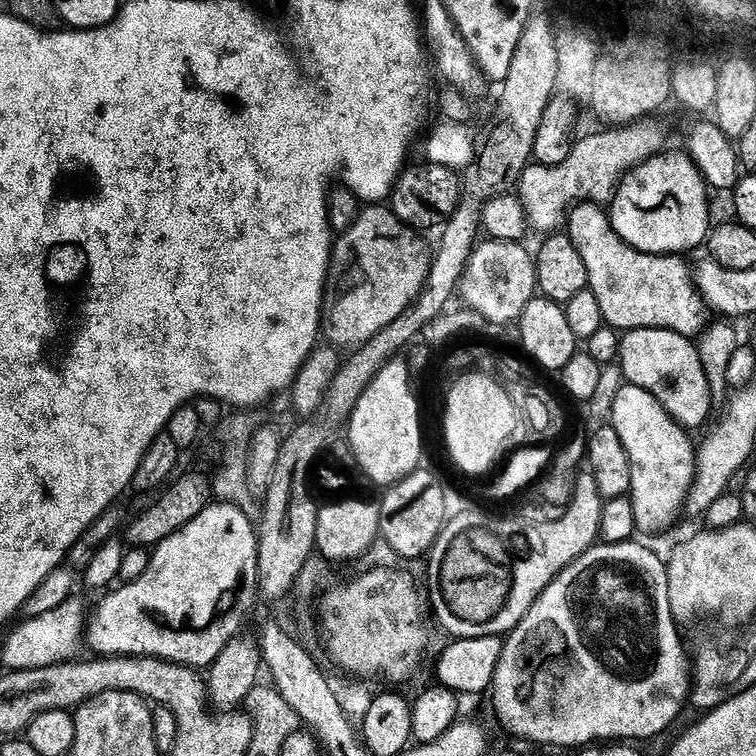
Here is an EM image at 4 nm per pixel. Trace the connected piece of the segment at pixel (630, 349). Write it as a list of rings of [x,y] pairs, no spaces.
[[[660,328],[625,331],[620,341],[618,363],[627,383],[654,394],[672,419],[686,430],[702,428],[709,421],[714,389],[708,385],[708,375],[689,337]]]

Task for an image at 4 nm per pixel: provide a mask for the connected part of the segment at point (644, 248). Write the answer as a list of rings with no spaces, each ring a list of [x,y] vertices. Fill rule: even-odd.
[[[668,150],[649,157],[624,173],[616,185],[616,194],[610,201],[612,228],[639,252],[655,256],[688,254],[691,248],[699,244],[701,247],[709,237],[709,189],[692,157],[680,152]]]

